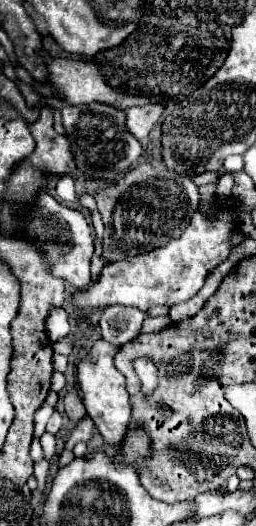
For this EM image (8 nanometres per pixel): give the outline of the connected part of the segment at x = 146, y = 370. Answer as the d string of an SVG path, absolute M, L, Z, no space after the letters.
M138 357L132 361L136 375L142 381L142 393L144 395L152 395L158 383L158 365L152 361L152 357Z

